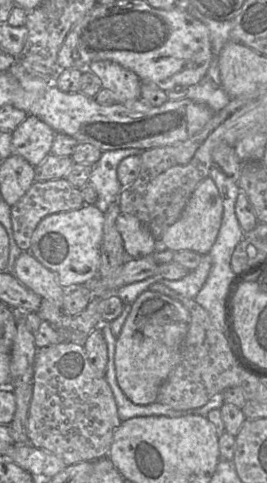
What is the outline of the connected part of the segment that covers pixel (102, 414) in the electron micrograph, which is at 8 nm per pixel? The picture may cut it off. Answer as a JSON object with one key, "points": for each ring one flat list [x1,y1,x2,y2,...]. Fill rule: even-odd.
{"points":[[61,342,43,348,37,348,34,359,33,394,28,413,28,439,30,444,55,454,61,458,67,466,84,461,95,461,107,457,114,432,120,424,121,420,118,417,116,402,111,388,106,381,105,374,98,372,90,363,83,346,73,342]]}

